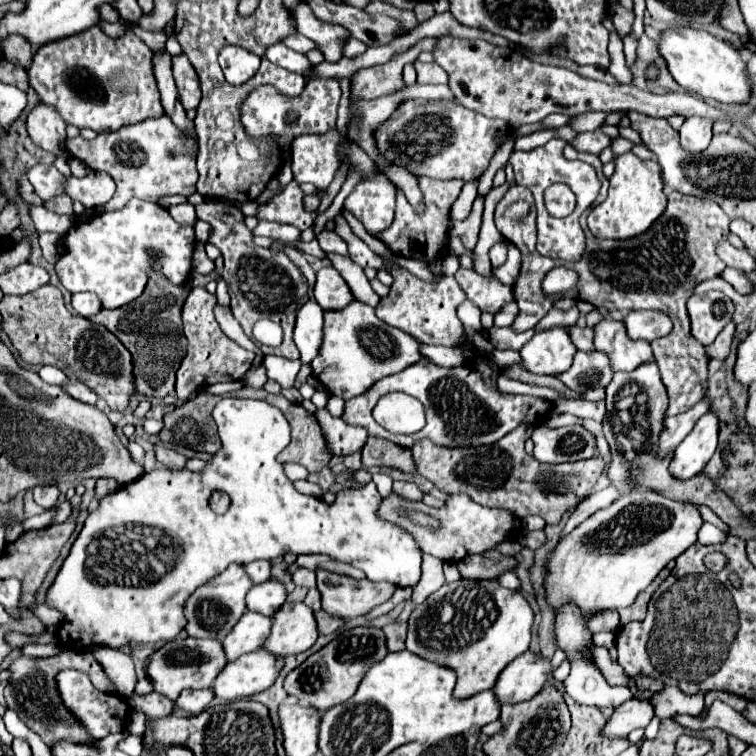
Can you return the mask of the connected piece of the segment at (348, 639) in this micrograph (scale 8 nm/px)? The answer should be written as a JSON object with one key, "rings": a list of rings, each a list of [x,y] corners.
{"rings":[[[359,626],[345,630],[337,638],[333,638],[325,648],[309,656],[301,666],[297,666],[287,678],[285,678],[285,690],[291,696],[297,696],[301,704],[309,704],[317,708],[319,712],[329,710],[331,706],[337,706],[345,700],[349,700],[365,676],[365,672],[379,660],[383,660],[389,654],[385,634],[381,628],[375,626]]]}

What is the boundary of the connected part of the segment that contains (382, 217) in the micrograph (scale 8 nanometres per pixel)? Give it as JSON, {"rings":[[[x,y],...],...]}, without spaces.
{"rings":[[[377,170],[379,174],[361,180],[355,190],[347,196],[347,210],[365,226],[365,230],[381,238],[379,234],[393,224],[395,218],[395,196],[397,186]]]}

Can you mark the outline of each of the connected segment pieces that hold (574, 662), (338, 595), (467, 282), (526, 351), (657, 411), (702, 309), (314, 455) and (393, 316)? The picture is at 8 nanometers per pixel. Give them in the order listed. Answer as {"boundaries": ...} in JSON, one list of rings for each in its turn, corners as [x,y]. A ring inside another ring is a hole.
{"boundaries":[[[[573,602],[559,606],[559,614],[555,616],[555,636],[557,636],[557,646],[561,650],[565,650],[565,654],[569,656],[569,662],[571,662],[571,674],[563,682],[563,688],[575,702],[597,706],[597,708],[603,708],[603,706],[615,708],[633,696],[627,686],[611,686],[603,678],[599,668],[593,664],[593,660],[591,660],[591,646],[593,646],[591,632],[587,630],[583,612],[579,612],[579,606],[575,606]]],[[[317,570],[317,588],[321,592],[323,610],[341,618],[365,616],[375,606],[387,602],[397,590],[397,586],[389,582],[353,580],[327,570]]],[[[459,268],[455,278],[459,286],[465,290],[467,298],[473,300],[483,312],[497,314],[507,302],[513,300],[513,288],[499,282],[495,274],[481,276],[475,270]]],[[[555,326],[537,332],[523,348],[521,358],[529,372],[559,374],[573,362],[577,348],[569,338],[569,328]]],[[[655,362],[643,364],[633,372],[617,372],[611,384],[607,386],[605,402],[607,402],[607,416],[603,420],[603,434],[609,442],[613,458],[607,476],[617,490],[619,486],[623,486],[623,482],[635,482],[635,488],[649,488],[671,500],[703,504],[711,508],[729,528],[743,526],[743,522],[747,522],[747,518],[739,514],[735,502],[727,498],[723,490],[715,490],[715,484],[703,472],[689,480],[671,478],[669,472],[671,458],[663,458],[663,462],[655,458],[655,442],[659,442],[659,430],[663,430],[663,420],[667,412],[667,392]]],[[[717,290],[705,292],[703,296],[691,296],[687,300],[687,314],[691,320],[691,334],[703,346],[709,346],[717,334],[731,322],[733,304]]],[[[245,386],[243,390],[239,390],[239,392],[237,392],[237,396],[269,400],[269,402],[273,402],[273,406],[277,406],[277,408],[285,414],[285,418],[289,420],[289,424],[291,424],[291,442],[289,442],[289,446],[287,446],[287,448],[279,454],[279,462],[281,462],[281,464],[285,464],[285,462],[295,462],[295,464],[305,466],[309,472],[319,472],[323,466],[327,466],[327,464],[329,464],[327,440],[323,438],[321,426],[319,426],[317,418],[315,418],[313,414],[309,414],[309,412],[307,412],[301,404],[291,404],[291,402],[289,402],[285,396],[281,396],[281,394],[273,394],[273,400],[271,400],[271,396],[269,396],[263,388],[255,390],[255,388],[251,388],[251,386]]],[[[387,260],[391,266],[391,274],[395,278],[395,284],[390,287],[389,296],[383,298],[377,306],[377,316],[387,322],[389,326],[395,326],[403,332],[409,332],[413,338],[421,340],[423,344],[443,344],[443,346],[459,346],[463,340],[463,324],[457,318],[457,306],[465,300],[465,294],[459,290],[457,284],[453,284],[447,292],[435,292],[435,284],[425,284],[405,268],[393,264]],[[431,286],[431,290],[427,288]],[[427,288],[427,290],[425,290]]]]}

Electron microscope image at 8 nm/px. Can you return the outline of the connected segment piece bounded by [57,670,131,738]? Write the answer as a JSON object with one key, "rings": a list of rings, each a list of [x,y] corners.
{"rings":[[[63,670],[57,674],[57,686],[59,686],[59,694],[65,702],[65,706],[81,720],[81,724],[95,736],[95,738],[105,738],[109,734],[117,734],[125,728],[125,724],[129,722],[129,702],[127,698],[121,700],[121,696],[107,696],[105,692],[97,690],[89,676],[77,670]]]}

